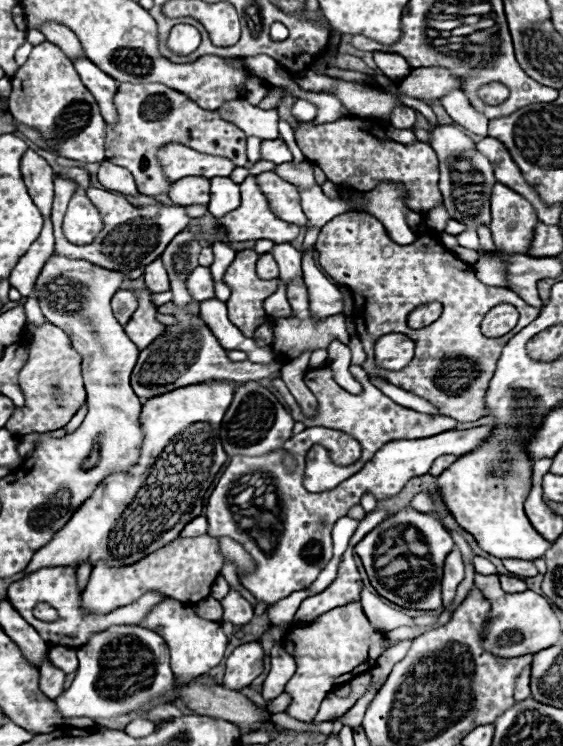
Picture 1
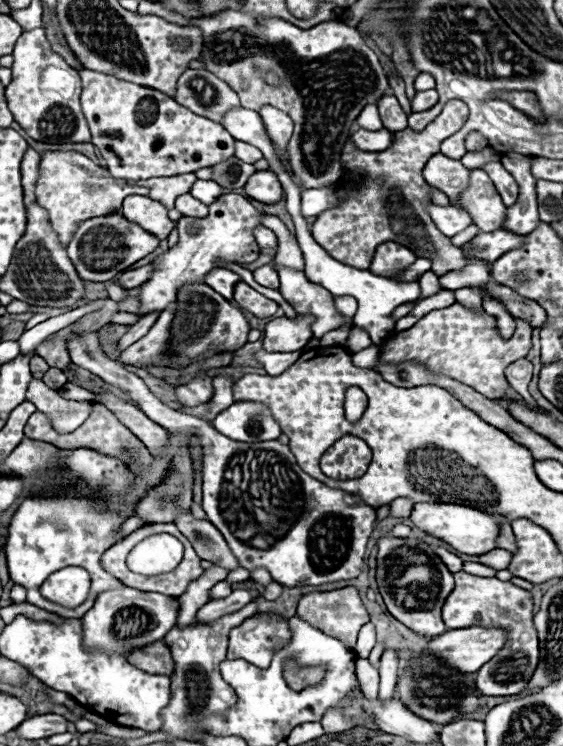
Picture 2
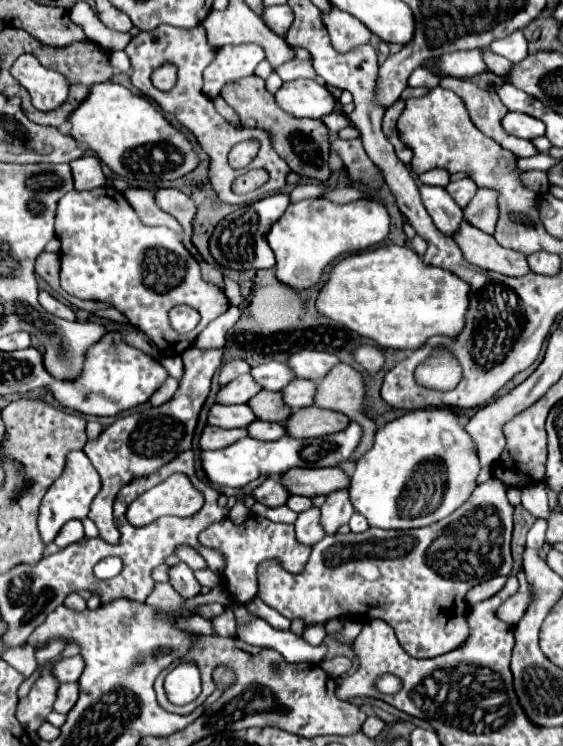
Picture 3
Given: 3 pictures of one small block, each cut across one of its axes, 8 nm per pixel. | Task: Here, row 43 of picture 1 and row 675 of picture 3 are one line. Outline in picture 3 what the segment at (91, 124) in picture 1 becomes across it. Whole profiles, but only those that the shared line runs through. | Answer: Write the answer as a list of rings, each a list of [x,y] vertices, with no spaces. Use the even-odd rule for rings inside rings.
[[[48,668],[36,680],[30,694],[20,700],[16,718],[26,730],[38,730],[40,724],[46,720],[46,716],[52,712],[58,686],[60,684],[56,682],[56,678],[52,678],[52,668]]]

